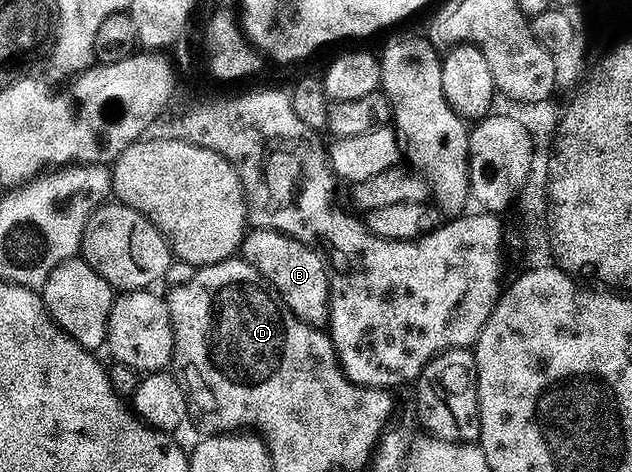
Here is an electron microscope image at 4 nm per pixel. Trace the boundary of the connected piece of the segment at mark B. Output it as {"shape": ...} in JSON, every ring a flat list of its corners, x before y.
{"shape":[[253,229,246,234,243,258,273,286,304,323,321,325,329,317,329,268,320,250,279,231]]}

